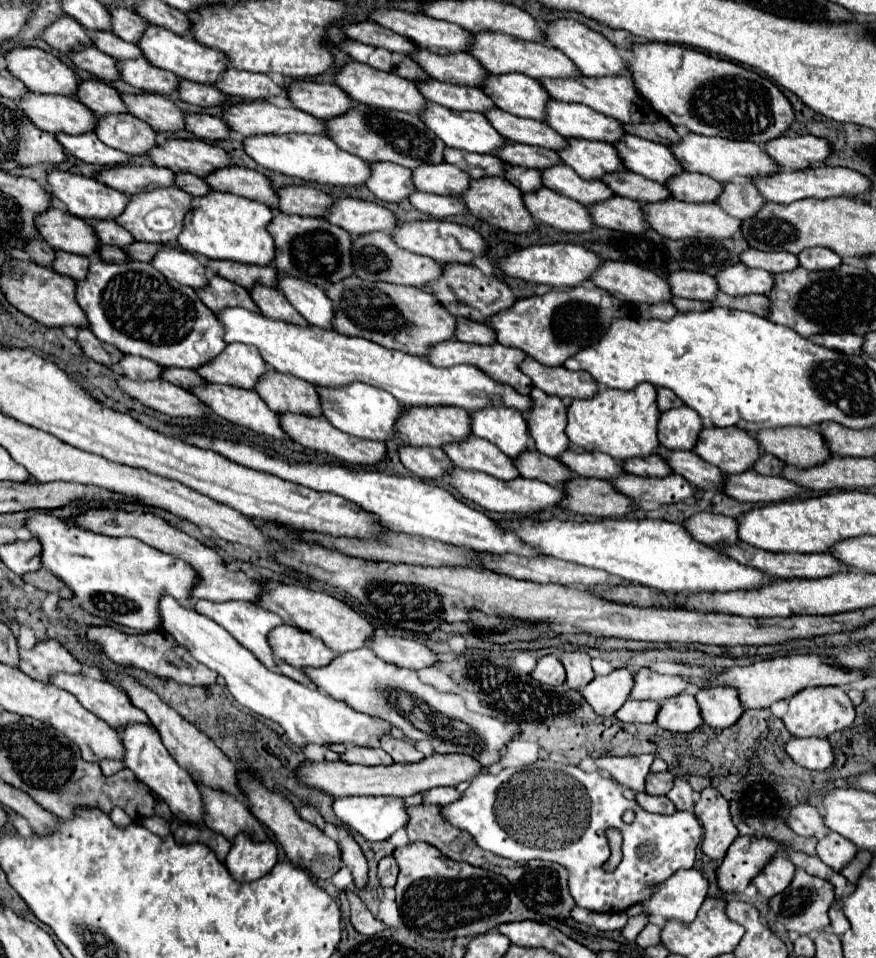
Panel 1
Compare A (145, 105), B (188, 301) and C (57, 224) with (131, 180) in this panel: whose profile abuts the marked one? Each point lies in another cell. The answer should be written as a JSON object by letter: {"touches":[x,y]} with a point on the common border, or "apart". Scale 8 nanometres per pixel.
{"A":"apart","B":"apart","C":"apart"}

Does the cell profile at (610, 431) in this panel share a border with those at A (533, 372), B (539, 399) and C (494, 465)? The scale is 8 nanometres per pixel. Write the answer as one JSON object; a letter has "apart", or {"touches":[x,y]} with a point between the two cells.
{"A":{"touches":[586,397]},"B":{"touches":[566,426]},"C":"apart"}

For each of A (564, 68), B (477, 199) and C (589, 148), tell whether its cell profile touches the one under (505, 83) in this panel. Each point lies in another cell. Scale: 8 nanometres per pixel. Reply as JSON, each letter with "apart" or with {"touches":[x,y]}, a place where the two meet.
{"A":{"touches":[515,71]},"B":"apart","C":"apart"}

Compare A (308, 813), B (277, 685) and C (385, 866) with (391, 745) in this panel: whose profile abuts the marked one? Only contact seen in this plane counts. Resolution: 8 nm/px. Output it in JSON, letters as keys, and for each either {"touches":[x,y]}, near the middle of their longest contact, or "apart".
{"A":"apart","B":{"touches":[391,733]},"C":"apart"}

